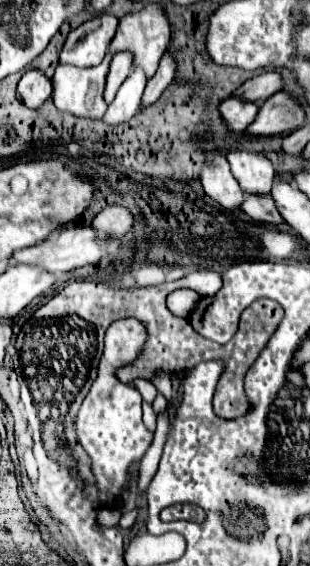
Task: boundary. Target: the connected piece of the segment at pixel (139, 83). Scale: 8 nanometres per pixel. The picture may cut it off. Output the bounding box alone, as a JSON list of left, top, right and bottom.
[101,69,147,125]

